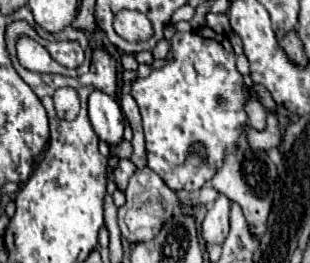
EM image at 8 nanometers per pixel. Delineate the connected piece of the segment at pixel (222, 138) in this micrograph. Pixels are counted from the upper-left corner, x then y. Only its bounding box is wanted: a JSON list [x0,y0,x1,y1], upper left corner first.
[130,26,248,192]

